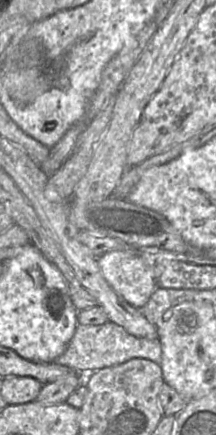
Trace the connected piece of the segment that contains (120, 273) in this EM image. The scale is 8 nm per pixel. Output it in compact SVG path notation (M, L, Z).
M114 250L97 261L107 283L135 308L141 309L158 287L152 270L138 254Z

